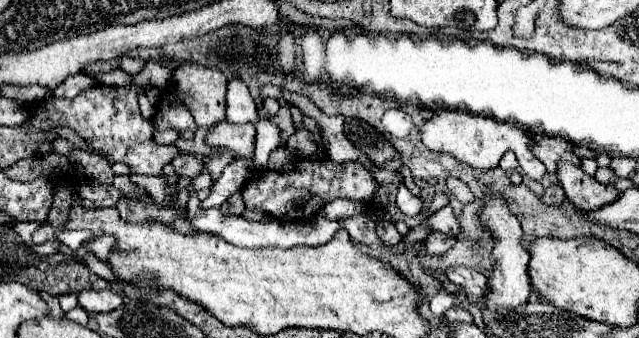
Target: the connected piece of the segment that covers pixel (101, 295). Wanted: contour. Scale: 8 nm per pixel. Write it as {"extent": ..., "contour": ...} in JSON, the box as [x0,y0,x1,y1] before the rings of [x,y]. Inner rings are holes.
{"extent":[78,290,122,314],"contour":[[[82,290],[78,294],[78,304],[88,312],[88,314],[98,314],[98,312],[112,312],[122,306],[122,296],[116,294],[114,290]]]}

